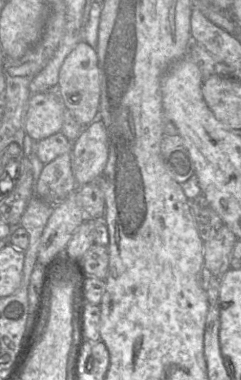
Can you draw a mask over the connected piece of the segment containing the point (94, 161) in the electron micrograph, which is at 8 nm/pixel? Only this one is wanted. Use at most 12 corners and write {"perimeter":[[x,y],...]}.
{"perimeter":[[100,119],[70,153],[77,189],[100,178],[108,159]]}

